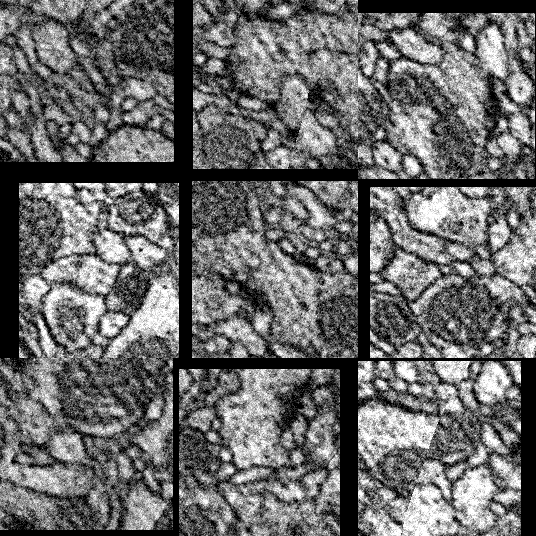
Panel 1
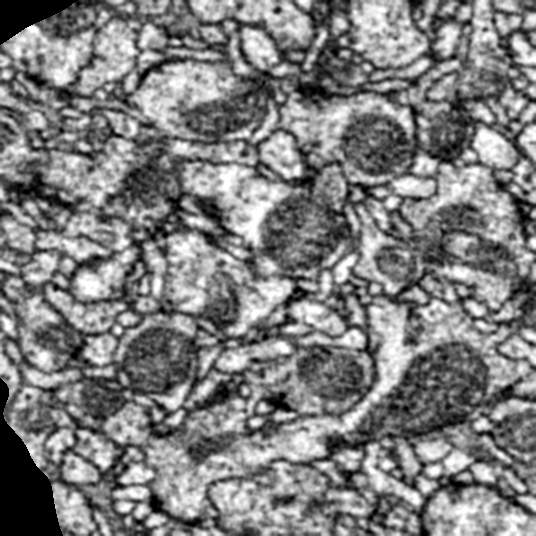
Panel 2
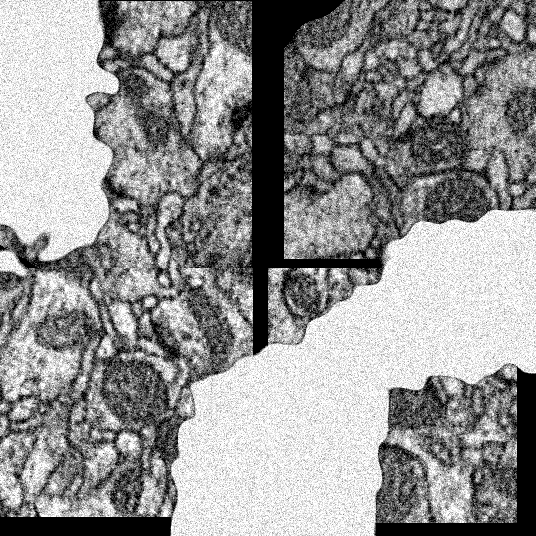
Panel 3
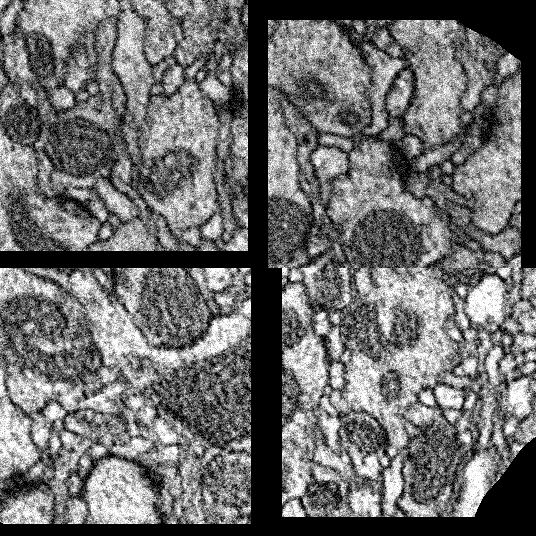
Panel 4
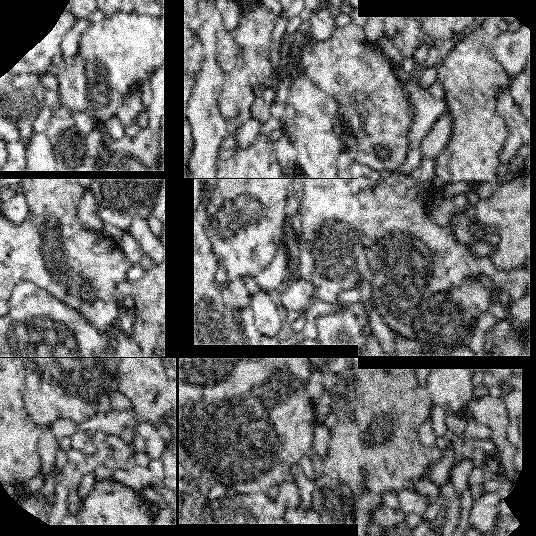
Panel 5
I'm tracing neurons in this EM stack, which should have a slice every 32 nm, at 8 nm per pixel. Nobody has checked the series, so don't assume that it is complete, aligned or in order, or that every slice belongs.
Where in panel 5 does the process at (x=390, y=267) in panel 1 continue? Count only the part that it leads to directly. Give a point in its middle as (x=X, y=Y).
(x=116, y=130)

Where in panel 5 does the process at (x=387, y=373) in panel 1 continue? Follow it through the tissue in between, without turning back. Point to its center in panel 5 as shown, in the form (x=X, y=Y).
(x=403, y=33)

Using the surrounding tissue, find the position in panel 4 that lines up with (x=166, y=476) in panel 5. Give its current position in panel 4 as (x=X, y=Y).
(x=163, y=444)

